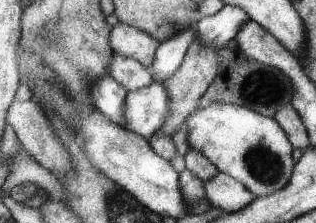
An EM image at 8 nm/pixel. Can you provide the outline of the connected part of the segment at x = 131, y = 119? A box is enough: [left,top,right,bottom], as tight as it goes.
[125,81,171,139]

